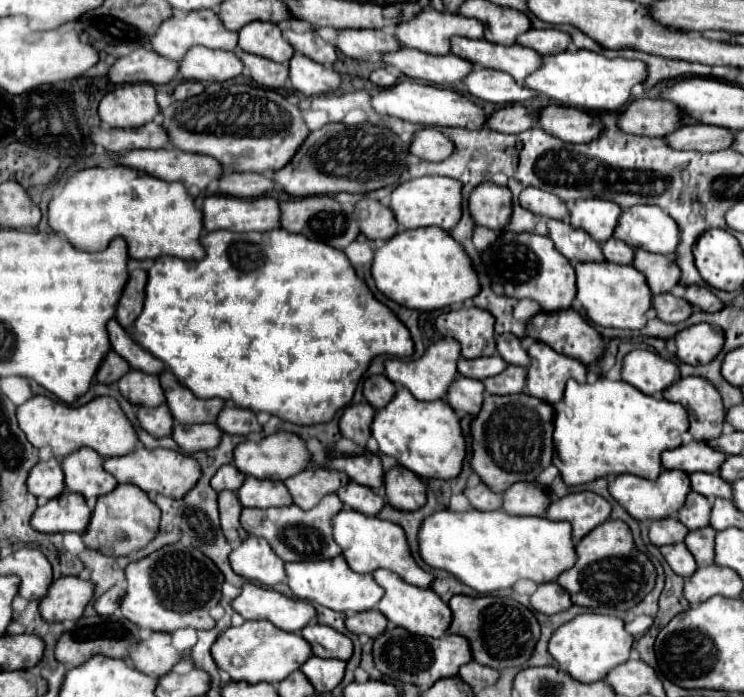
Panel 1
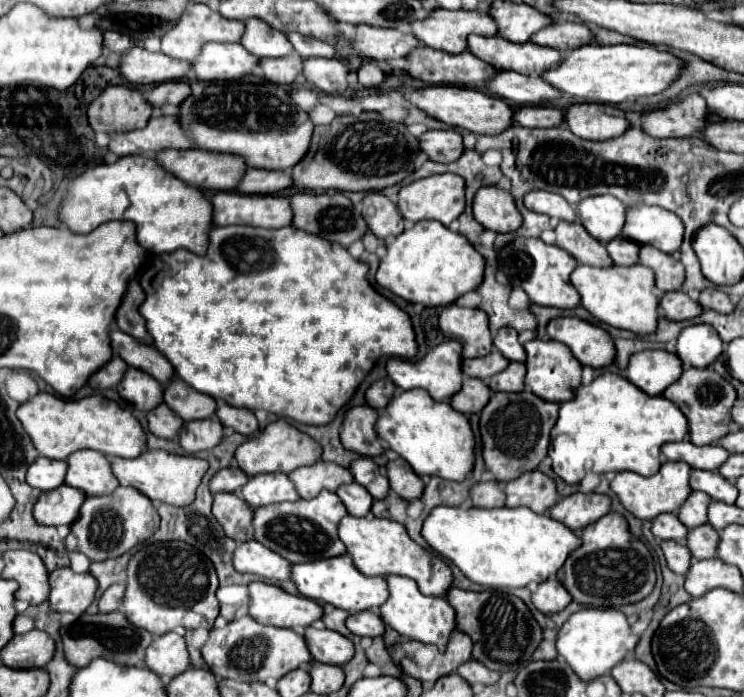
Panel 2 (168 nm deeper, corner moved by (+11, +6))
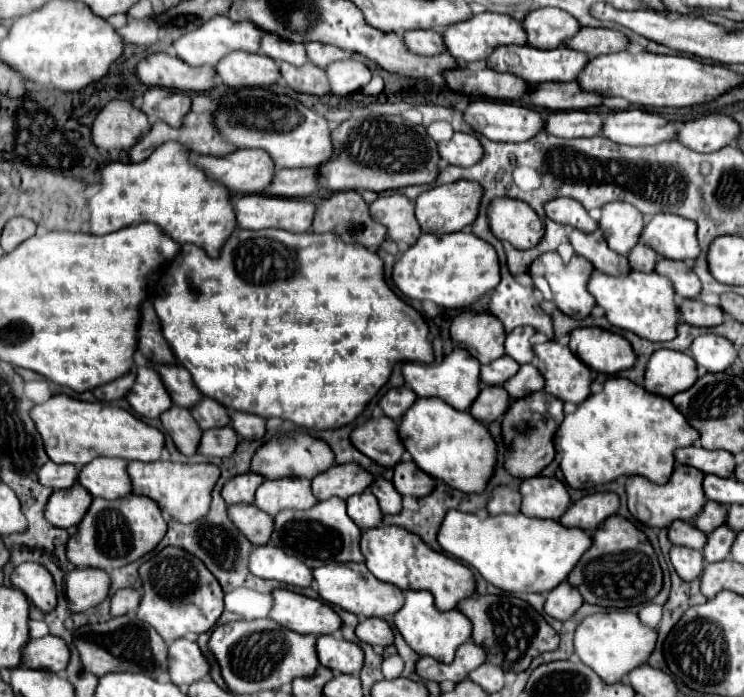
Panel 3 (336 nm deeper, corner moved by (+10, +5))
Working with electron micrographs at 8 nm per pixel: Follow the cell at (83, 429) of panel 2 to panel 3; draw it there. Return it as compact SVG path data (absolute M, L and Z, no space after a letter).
M53 395L49 401L31 409L33 423L41 433L45 451L55 463L71 463L75 467L87 465L95 455L121 457L125 461L157 461L165 443L159 429L149 427L121 407L107 403L85 403L67 395Z

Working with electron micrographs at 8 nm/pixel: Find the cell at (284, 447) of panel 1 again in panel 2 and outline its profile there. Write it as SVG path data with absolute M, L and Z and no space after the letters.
M276 420L276 422L268 424L258 436L244 442L236 450L236 462L248 476L256 476L256 474L264 474L264 472L286 472L286 474L290 474L296 468L312 466L314 462L320 460L320 456L322 456L322 446L316 440L312 440L308 434L300 432L298 428L290 426L284 420Z

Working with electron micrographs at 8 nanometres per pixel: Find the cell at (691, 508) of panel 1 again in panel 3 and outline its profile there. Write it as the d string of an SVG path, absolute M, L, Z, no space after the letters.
M707 501L705 507L701 509L701 513L695 517L695 527L701 529L703 533L711 533L713 529L717 529L725 523L725 515L727 515L725 505L719 505L715 501Z

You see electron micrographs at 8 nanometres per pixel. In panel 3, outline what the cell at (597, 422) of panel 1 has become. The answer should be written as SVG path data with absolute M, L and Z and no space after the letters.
M611 377L603 383L603 391L589 395L573 413L567 413L555 433L555 451L561 455L561 471L569 487L587 489L593 485L609 483L621 475L643 475L653 483L665 483L675 469L673 451L677 447L689 447L699 439L685 417L673 407L671 399L647 393L641 385L629 379Z

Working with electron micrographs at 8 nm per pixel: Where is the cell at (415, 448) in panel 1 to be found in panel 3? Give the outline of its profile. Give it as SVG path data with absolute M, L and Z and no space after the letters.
M419 397L399 419L397 433L419 469L463 493L481 493L493 475L495 441L487 427L467 411L457 411L437 397Z

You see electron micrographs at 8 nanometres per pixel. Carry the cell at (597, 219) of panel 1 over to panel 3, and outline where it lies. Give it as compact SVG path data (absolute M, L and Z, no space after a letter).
M623 201L605 203L601 205L599 229L603 231L605 241L613 251L627 255L629 249L633 249L633 245L639 243L643 215L637 209L633 209L633 205Z

